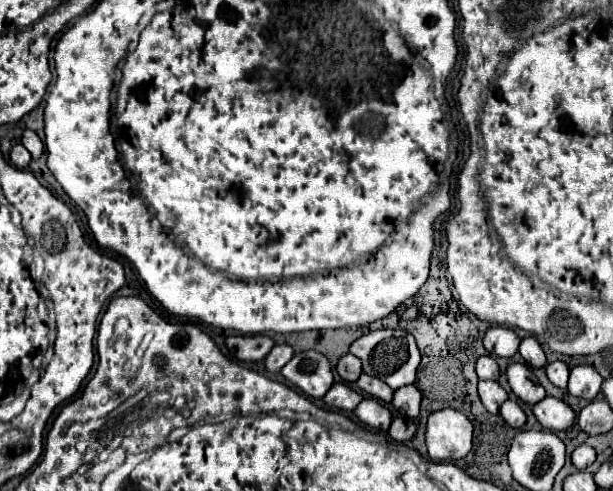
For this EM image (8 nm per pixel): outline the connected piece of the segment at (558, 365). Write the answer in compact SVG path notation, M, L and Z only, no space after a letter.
M552 361L552 363L548 363L544 369L546 369L548 379L550 379L556 387L562 387L562 389L566 387L570 369L568 369L568 365L566 365L564 361Z

